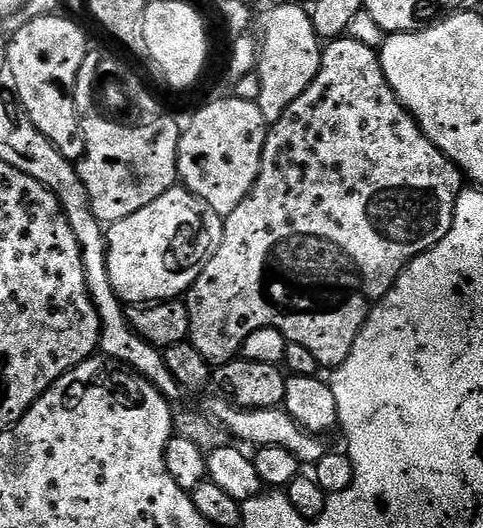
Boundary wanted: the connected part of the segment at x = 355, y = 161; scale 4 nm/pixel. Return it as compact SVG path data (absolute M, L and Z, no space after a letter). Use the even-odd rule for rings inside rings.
M350 38L330 41L323 48L321 66L317 70L317 78L309 82L305 94L281 114L276 124L267 129L267 141L261 154L261 170L257 174L257 182L251 193L233 210L233 214L225 217L223 222L223 241L217 246L217 254L209 258L205 270L193 282L193 286L185 293L185 303L189 310L189 342L199 351L212 366L228 364L242 353L245 338L253 334L253 330L276 328L292 344L305 346L305 350L317 358L320 369L334 370L340 368L349 358L353 350L353 342L357 342L359 331L371 314L376 303L387 295L387 291L395 285L397 279L420 254L427 252L449 234L449 226L453 226L453 214L457 206L457 198L463 193L465 174L446 156L421 130L411 113L395 96L383 73L376 49L365 46L365 42L357 42Z

